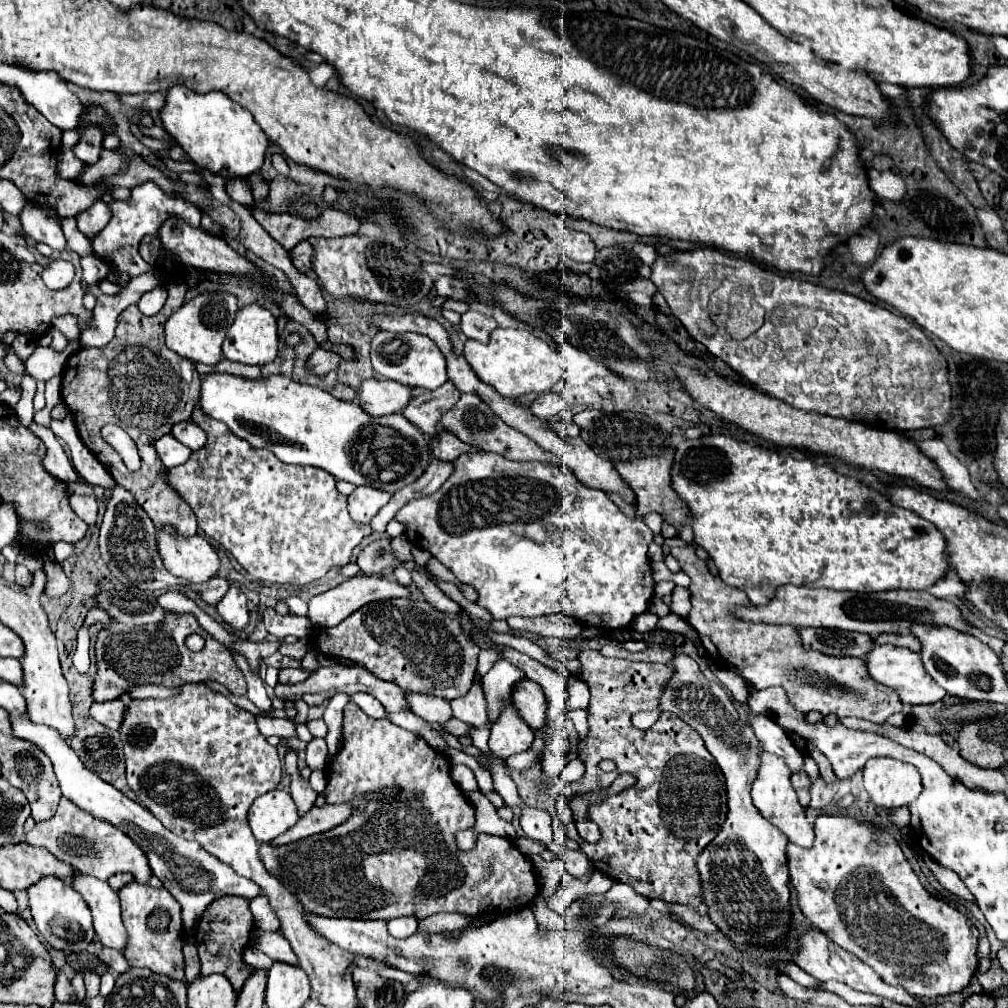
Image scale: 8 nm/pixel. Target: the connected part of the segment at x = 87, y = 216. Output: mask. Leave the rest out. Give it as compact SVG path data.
M94 202L92 210L90 212L82 212L78 216L78 226L80 226L80 232L86 234L86 236L96 236L104 226L106 222L110 220L110 210L104 202Z

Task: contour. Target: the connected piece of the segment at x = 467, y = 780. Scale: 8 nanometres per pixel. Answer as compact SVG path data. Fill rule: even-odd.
M456 764L456 766L452 766L450 774L452 774L452 778L454 778L456 786L458 786L462 792L478 790L478 784L476 784L474 772L472 772L468 766L464 766L464 764Z

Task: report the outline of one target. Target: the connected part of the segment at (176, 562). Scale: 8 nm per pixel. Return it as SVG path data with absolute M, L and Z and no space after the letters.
M162 526L156 532L156 542L162 564L170 574L192 584L202 584L216 576L220 560L204 536L186 538L172 526Z

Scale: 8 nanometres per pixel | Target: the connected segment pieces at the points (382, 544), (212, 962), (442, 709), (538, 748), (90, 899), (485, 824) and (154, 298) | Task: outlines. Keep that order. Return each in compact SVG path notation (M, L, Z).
M378 538L374 542L370 542L356 558L356 564L360 566L360 570L368 576L376 576L386 568L398 568L398 564L402 564L402 560L398 560L392 552L390 546L390 538Z
M222 896L214 900L204 910L196 926L196 944L198 944L198 954L202 962L200 976L224 974L232 982L234 990L240 994L246 978L254 972L252 966L246 966L242 962L242 950L252 942L252 932L254 932L254 918L250 914L250 904L246 898Z
M408 692L408 704L426 722L448 722L452 718L450 702L438 696Z
M538 730L538 732L536 732L536 740L534 740L534 744L532 744L532 748L530 748L530 750L526 750L526 752L520 752L520 754L514 754L514 756L506 758L508 768L512 768L512 770L524 770L524 768L530 768L536 760L540 760L540 758L542 758L544 740L542 740L540 732L542 732L542 730Z
M74 874L72 888L86 900L88 908L92 910L98 940L108 948L122 950L126 946L126 930L120 918L118 894L108 886L108 882L86 874Z
M466 794L470 804L474 806L476 810L476 830L478 832L486 832L486 834L494 834L494 836L502 836L502 838L508 838L508 840L516 840L516 830L510 822L502 820L498 814L496 814L496 808L482 794Z
M154 288L154 290L146 292L146 294L140 298L138 308L140 308L142 314L154 316L154 314L158 314L158 312L162 310L162 306L166 304L166 298L168 298L168 294L166 294L164 288Z

